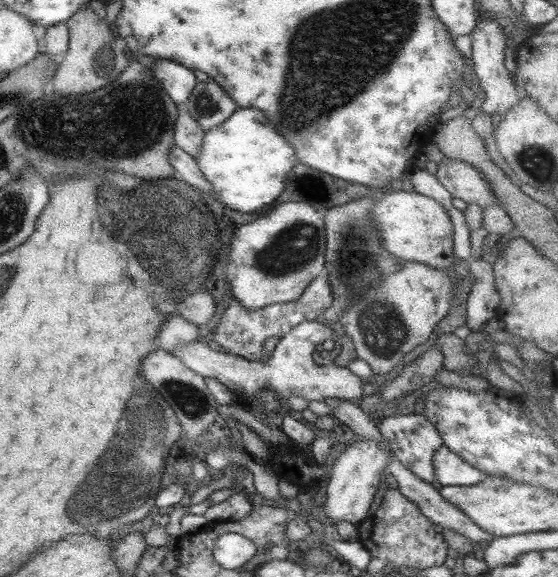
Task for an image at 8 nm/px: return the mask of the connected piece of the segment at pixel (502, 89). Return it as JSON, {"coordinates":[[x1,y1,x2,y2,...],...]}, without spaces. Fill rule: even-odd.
{"coordinates":[[478,16,476,27,469,33,469,36,471,38,470,63,476,84,479,85,482,92,480,110,486,114,494,112,502,116,521,99,521,92,513,84,511,73,504,67,503,50,507,46,504,43,505,36,502,33,502,27,491,18]]}

